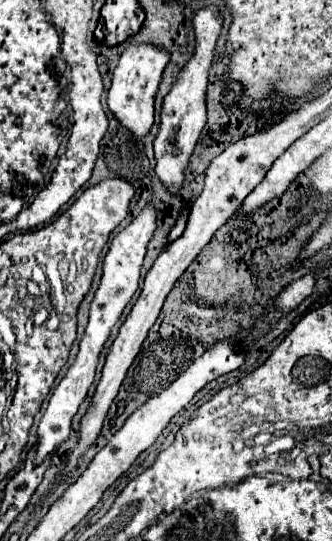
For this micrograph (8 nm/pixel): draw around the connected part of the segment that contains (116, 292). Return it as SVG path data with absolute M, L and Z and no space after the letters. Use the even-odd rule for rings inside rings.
M146 204L146 208L138 214L138 218L134 218L110 242L110 250L108 250L108 254L104 258L104 274L102 274L100 286L96 290L96 296L92 300L92 306L90 306L90 322L88 322L86 332L84 332L84 336L80 340L78 356L76 356L74 364L70 366L70 370L66 372L66 376L56 386L56 390L54 390L50 402L48 402L48 408L46 408L42 420L40 420L34 466L42 464L48 454L52 454L62 442L68 440L72 418L78 412L82 400L88 394L88 388L94 382L94 372L96 372L96 364L98 364L98 356L102 352L102 346L108 340L112 326L118 322L122 310L132 300L132 296L134 296L134 292L138 288L140 266L142 266L142 260L144 260L144 254L146 254L146 244L150 242L154 230L156 230L156 210L154 210L152 204Z

